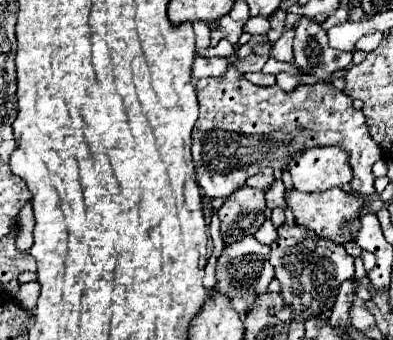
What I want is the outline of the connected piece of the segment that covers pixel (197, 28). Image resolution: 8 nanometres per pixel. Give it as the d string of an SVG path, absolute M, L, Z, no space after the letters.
M194 21L192 25L194 25L194 33L196 33L196 47L194 47L194 51L198 53L200 49L208 49L210 47L210 29L208 29L208 25L202 23L202 21Z

